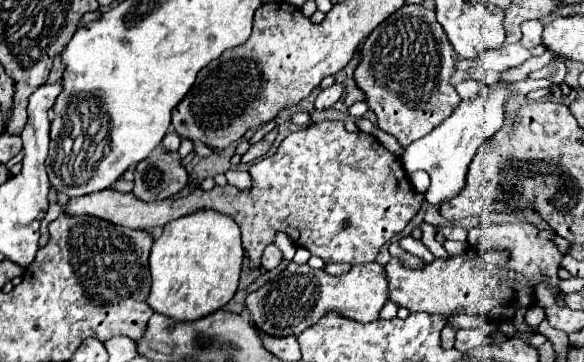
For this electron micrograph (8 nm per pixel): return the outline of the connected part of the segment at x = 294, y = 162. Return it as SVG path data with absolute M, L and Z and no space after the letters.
M322 121L312 123L306 129L300 129L296 133L290 133L276 149L274 155L260 159L250 167L252 175L252 189L250 191L238 191L232 185L214 187L212 191L194 189L186 197L170 197L166 201L152 201L146 203L132 193L120 193L116 189L104 189L86 197L76 197L66 203L66 211L70 215L96 215L100 219L112 221L122 227L130 229L148 229L154 225L164 227L168 221L178 219L182 215L188 215L198 209L216 209L220 213L230 215L242 229L242 243L248 251L252 265L260 267L262 251L268 243L274 241L276 231L288 233L292 243L304 245L312 255L318 255L324 259L324 263L370 263L376 259L378 249L390 241L396 233L400 233L408 221L416 215L418 207L422 205L422 195L418 199L418 193L414 191L406 171L402 169L402 161L392 155L374 135L368 133L350 133L346 131L342 121Z

